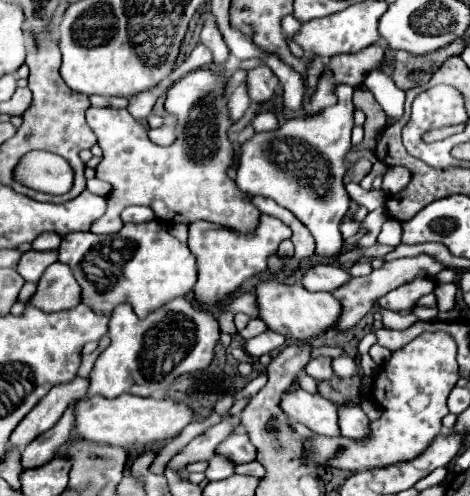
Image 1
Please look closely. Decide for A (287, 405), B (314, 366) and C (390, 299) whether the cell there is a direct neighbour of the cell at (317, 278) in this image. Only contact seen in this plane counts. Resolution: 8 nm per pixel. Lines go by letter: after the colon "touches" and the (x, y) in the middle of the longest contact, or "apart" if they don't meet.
A: apart
B: apart
C: apart

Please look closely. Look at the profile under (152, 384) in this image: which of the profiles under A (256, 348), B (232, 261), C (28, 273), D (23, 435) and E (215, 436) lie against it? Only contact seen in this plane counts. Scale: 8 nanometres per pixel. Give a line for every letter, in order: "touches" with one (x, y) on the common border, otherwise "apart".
A: apart
B: touches (199, 304)
C: apart
D: touches (87, 388)
E: apart

